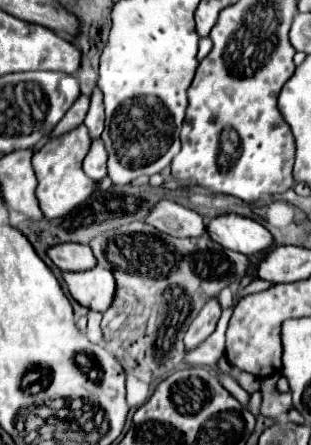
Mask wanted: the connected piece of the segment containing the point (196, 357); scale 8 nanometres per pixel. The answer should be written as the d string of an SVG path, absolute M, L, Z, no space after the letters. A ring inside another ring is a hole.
M233 308L223 310L215 332L209 336L207 342L203 342L203 346L199 346L193 352L185 354L185 364L213 366L225 354L225 330L227 330L227 322L231 318L231 312L233 312Z

